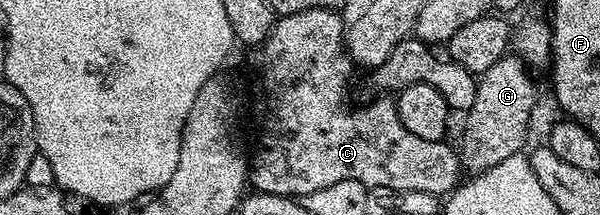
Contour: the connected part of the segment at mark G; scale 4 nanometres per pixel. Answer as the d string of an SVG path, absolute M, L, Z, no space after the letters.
M506 56L491 64L491 68L480 75L475 104L471 104L464 115L465 131L461 134L459 145L462 167L470 175L495 168L495 164L503 164L507 156L515 156L526 149L525 137L529 134L529 121L537 106L537 90L529 74L532 74L530 67L520 58Z

